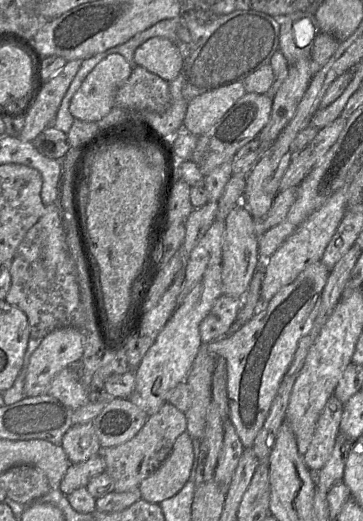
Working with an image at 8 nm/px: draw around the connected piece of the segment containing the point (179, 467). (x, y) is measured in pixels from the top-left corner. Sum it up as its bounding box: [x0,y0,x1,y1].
[140,431,192,504]

